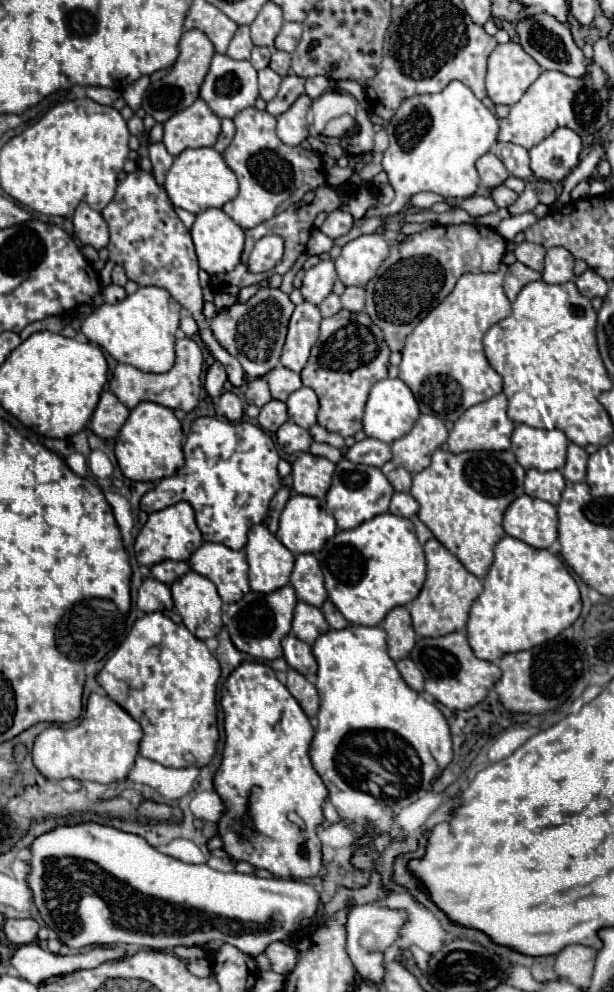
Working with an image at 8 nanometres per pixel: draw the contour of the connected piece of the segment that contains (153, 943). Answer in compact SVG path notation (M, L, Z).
M80 823L74 827L56 827L54 831L38 837L34 841L34 845L30 847L32 851L32 873L28 877L32 893L34 893L34 903L40 911L40 917L44 919L44 923L54 929L60 937L60 943L68 945L70 949L84 949L84 947L94 947L94 945L140 945L140 947L150 947L150 949L174 949L176 945L182 947L200 947L206 951L210 941L222 941L222 943L230 943L234 947L238 947L240 951L244 951L246 955L258 957L264 953L264 947L268 947L268 943L276 943L276 941L284 941L292 935L292 931L296 929L296 925L302 919L314 917L316 909L318 909L318 901L320 901L320 893L308 885L308 883L296 883L290 879L262 879L256 875L244 875L244 873L222 873L216 871L208 865L188 865L182 863L170 855L164 855L160 851L156 851L154 847L150 847L146 843L146 839L132 835L132 833L124 833L118 831L114 827L106 827L106 825L98 825L98 823Z

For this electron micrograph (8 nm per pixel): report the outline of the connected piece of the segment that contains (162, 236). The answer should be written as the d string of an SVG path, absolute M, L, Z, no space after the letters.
M136 169L134 173L128 173L116 189L114 199L102 209L102 215L110 227L110 259L124 267L130 281L136 281L138 285L154 285L166 289L182 307L186 307L192 317L198 321L200 337L204 345L210 349L214 359L224 363L228 381L234 387L240 387L244 383L244 369L238 363L236 357L232 357L228 351L224 351L218 341L214 339L210 327L206 325L206 319L202 315L202 287L198 283L198 259L194 253L194 243L190 237L190 231L184 227L184 223L176 217L172 211L172 203L166 195L166 191L154 181L154 177L142 169Z

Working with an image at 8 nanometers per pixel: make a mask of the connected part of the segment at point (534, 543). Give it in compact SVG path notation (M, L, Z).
M522 495L510 503L502 525L510 537L536 549L548 549L558 539L556 507L530 495Z

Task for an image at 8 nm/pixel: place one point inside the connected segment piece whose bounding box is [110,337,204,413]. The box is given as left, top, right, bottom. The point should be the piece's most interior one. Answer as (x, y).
(180, 388)

